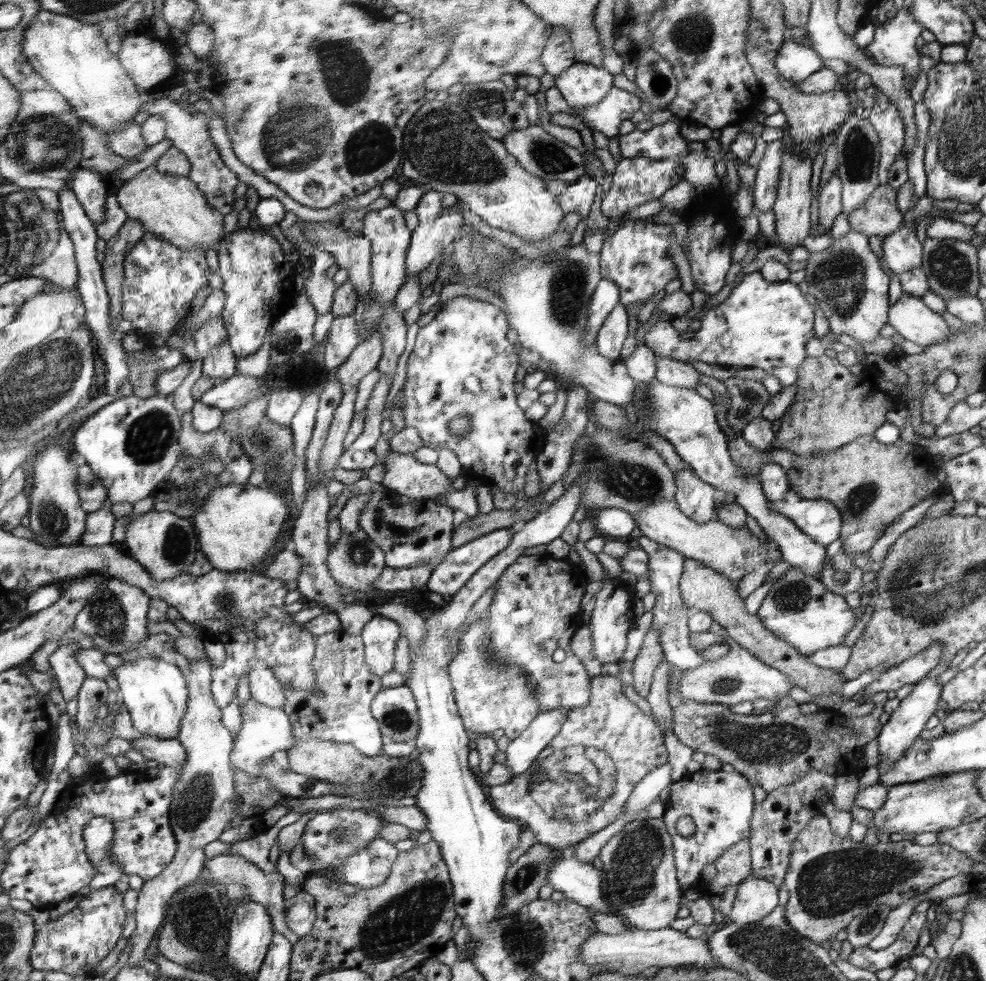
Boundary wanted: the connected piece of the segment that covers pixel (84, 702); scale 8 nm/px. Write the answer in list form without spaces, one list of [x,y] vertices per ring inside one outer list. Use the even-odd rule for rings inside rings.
[[[86,675],[76,697],[78,710],[75,722],[82,727],[84,733],[88,733],[90,723],[94,723],[98,717],[98,709],[104,705],[108,698],[109,688],[104,679]]]

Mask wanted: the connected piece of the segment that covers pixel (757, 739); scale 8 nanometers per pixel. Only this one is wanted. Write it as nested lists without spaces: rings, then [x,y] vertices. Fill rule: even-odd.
[[[673,667],[670,672],[670,680],[668,680],[668,700],[673,710],[674,735],[694,751],[718,757],[725,767],[744,774],[751,782],[761,785],[767,794],[795,782],[812,769],[819,770],[819,772],[824,771],[826,775],[834,778],[839,775],[860,777],[863,770],[867,769],[864,764],[866,745],[870,740],[877,738],[883,725],[879,717],[883,712],[883,704],[887,701],[885,692],[863,697],[868,698],[869,702],[874,702],[873,710],[864,716],[846,717],[835,709],[825,708],[806,715],[800,711],[798,702],[790,696],[780,698],[774,708],[766,713],[748,715],[736,714],[728,705],[704,704],[704,702],[694,702],[694,700],[682,698],[678,694],[680,677],[682,677],[682,670]]]

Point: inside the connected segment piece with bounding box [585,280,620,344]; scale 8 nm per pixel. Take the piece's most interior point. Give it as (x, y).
(607, 295)

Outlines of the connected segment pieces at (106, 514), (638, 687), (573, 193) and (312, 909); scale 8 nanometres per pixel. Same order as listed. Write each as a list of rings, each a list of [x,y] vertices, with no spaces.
[[[110,499],[104,501],[100,509],[89,513],[87,518],[87,532],[79,544],[86,546],[104,546],[113,544],[112,530],[116,516],[110,511]]]
[[[650,628],[644,636],[642,648],[634,662],[629,665],[634,678],[634,688],[640,696],[646,698],[654,679],[654,669],[664,659],[664,652],[660,646],[660,636],[656,628]]]
[[[586,173],[578,181],[569,183],[568,189],[558,195],[564,214],[578,212],[578,216],[584,220],[592,208],[596,190],[598,190],[598,180],[592,174]]]
[[[298,892],[296,896],[285,900],[286,904],[286,927],[294,931],[298,938],[305,937],[314,927],[316,920],[316,902],[314,896],[308,892]]]

